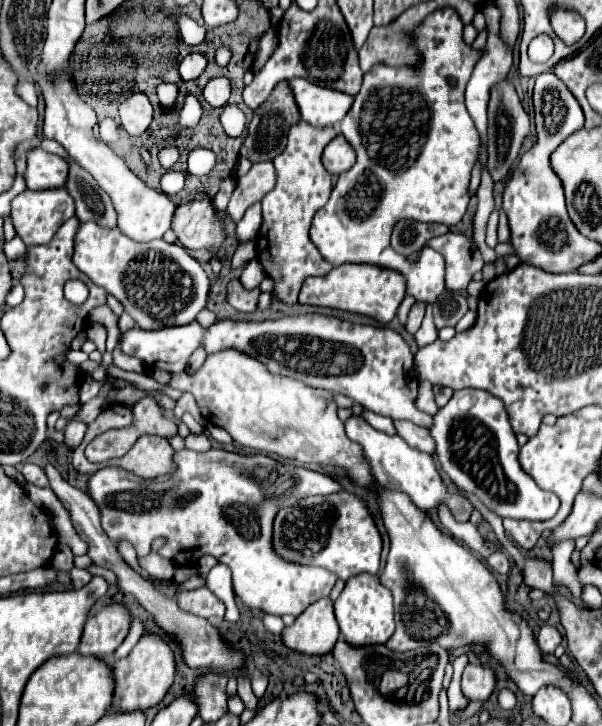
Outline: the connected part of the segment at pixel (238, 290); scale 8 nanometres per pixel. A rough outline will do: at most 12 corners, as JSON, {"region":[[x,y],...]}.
{"region":[[235,280],[235,310],[255,312],[259,286],[243,288]]}

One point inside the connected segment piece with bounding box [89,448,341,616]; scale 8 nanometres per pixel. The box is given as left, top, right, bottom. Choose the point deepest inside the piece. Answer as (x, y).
(216, 502)

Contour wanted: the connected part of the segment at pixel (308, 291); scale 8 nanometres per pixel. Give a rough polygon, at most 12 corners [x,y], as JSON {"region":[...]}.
{"region":[[341,264],[307,278],[301,304],[349,310],[381,324],[405,298],[403,276]]}

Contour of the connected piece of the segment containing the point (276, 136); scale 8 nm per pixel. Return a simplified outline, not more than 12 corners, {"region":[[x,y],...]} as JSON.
{"region":[[281,80],[253,112],[241,156],[273,160],[299,120]]}

